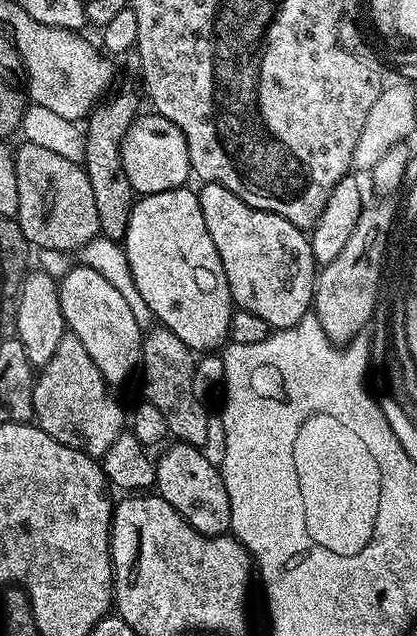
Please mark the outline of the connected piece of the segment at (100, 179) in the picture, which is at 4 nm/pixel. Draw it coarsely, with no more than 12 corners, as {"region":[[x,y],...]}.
{"region":[[112,91],[85,121],[81,163],[100,233],[119,242],[135,201],[119,143],[140,108]]}

